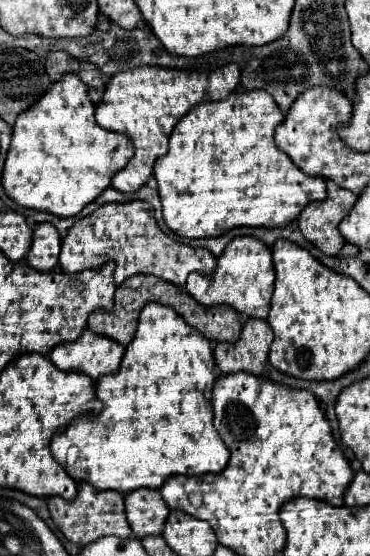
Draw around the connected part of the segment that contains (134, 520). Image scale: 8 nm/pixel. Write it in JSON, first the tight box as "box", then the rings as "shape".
{"box":[125,489,169,539],"shape":[[[139,489],[137,493],[125,495],[125,511],[135,539],[161,535],[165,517],[169,515],[161,493],[153,489]]]}

